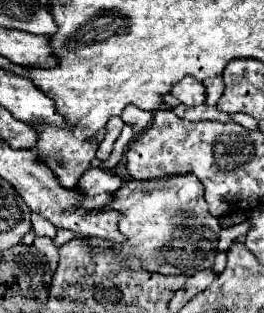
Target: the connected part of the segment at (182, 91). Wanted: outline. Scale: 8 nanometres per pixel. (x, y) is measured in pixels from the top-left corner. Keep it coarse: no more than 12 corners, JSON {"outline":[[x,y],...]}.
{"outline":[[191,75],[171,87],[187,107],[205,103],[203,85]]}

